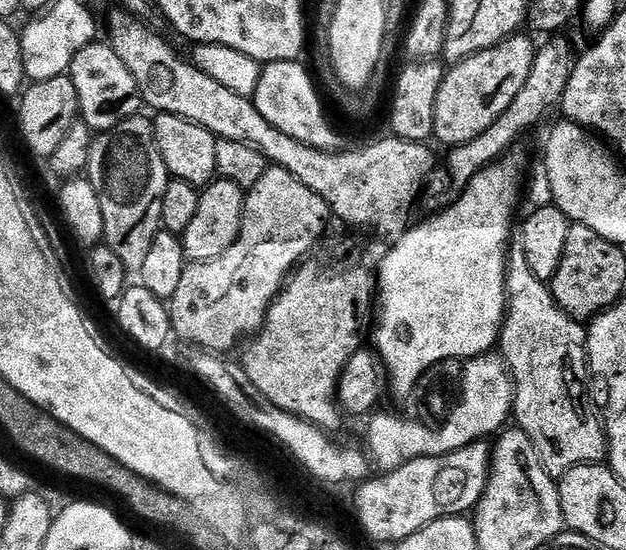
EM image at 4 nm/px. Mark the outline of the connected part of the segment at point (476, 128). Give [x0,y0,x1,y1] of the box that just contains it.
[433,37,537,148]

